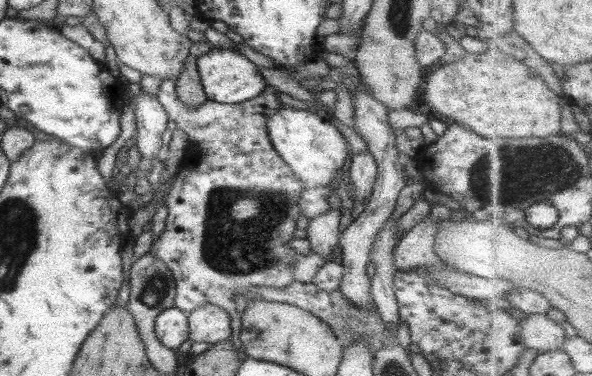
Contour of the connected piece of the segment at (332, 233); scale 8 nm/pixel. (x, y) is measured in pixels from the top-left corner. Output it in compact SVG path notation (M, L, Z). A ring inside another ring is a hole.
M330 210L316 218L308 220L307 240L310 250L321 256L327 262L334 259L332 250L337 246L339 241L338 222L341 212L339 210Z

